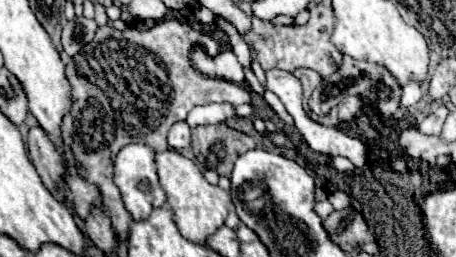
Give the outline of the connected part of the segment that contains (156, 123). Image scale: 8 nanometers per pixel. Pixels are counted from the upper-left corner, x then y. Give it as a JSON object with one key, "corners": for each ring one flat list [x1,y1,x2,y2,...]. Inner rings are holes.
{"corners":[[178,20,160,22,144,32,138,28,118,32,106,26,98,28,90,52,88,46,84,46,82,52,66,62,66,76,72,84,72,114,64,116,64,144,72,148,74,158,78,156,82,160,84,176,100,186,104,208,120,240,128,236,132,222,120,190,114,184,114,158,120,148,138,142,152,146,156,152,164,152,168,150,166,134,170,126,178,120,186,120,194,106,212,102,230,102,238,106,250,102,246,86,198,72,190,60,190,50,194,46,204,48,204,52,220,52,218,42],[156,62,166,68,168,78,156,70]]}

